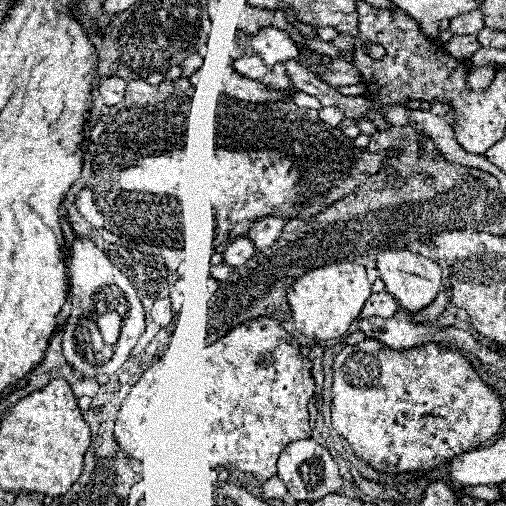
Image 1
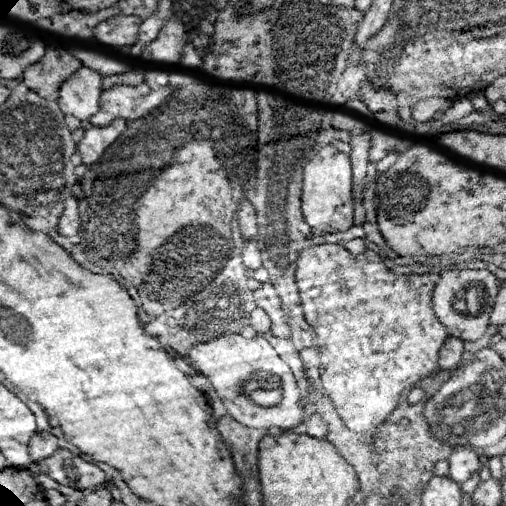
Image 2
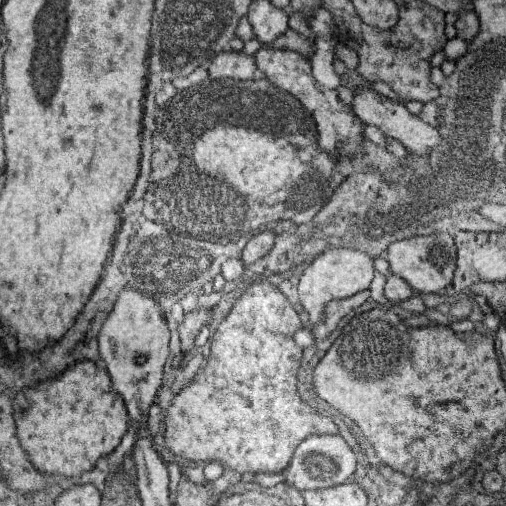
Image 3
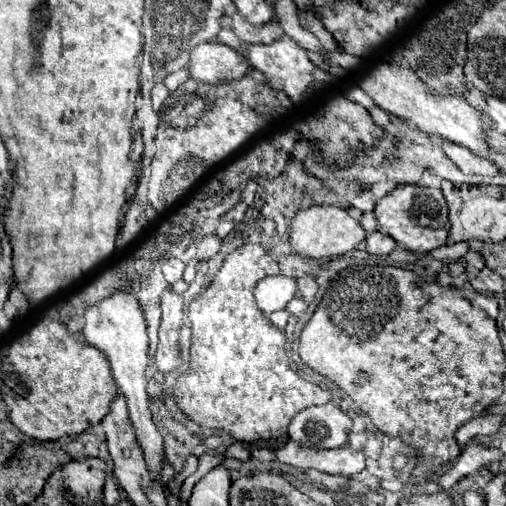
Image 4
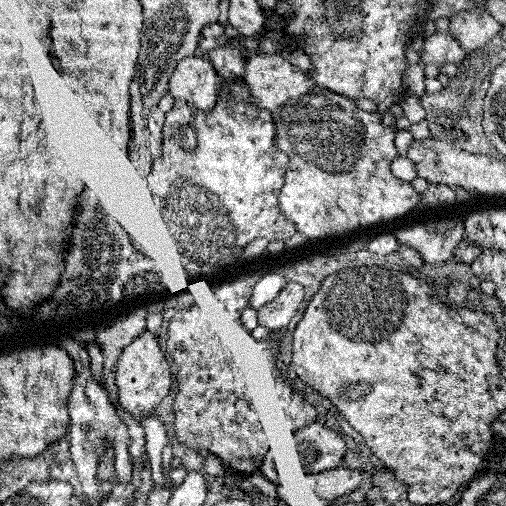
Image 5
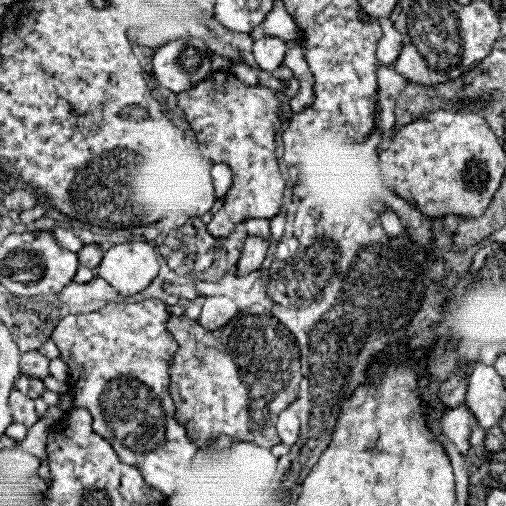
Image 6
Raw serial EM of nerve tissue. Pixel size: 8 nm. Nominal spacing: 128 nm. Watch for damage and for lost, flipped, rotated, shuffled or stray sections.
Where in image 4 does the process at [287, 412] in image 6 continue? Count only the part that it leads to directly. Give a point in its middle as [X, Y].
[159, 94]

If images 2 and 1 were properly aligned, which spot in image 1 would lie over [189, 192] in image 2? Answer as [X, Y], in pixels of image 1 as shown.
[241, 182]

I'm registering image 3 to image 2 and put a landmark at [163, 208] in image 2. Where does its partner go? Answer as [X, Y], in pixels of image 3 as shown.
[229, 156]

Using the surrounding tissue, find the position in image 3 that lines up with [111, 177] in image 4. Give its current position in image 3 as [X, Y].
[110, 175]

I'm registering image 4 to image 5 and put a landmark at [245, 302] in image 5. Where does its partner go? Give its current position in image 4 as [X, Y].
[249, 296]

